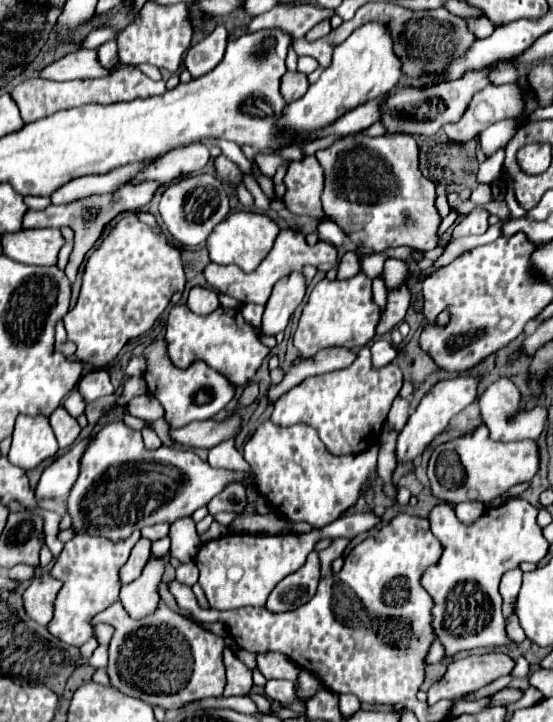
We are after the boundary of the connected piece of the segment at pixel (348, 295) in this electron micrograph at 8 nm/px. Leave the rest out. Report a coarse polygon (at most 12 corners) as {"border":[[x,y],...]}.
{"border":[[322,279],[294,347],[360,349],[376,337],[372,281]]}

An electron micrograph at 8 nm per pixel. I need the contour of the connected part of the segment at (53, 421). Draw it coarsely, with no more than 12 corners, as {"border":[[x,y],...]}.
{"border":[[58,407],[50,425],[60,449],[66,449],[80,435],[78,421]]}

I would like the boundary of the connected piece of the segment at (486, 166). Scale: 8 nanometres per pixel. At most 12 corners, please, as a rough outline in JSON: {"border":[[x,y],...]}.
{"border":[[504,151],[486,158],[478,168],[477,183],[500,176]]}

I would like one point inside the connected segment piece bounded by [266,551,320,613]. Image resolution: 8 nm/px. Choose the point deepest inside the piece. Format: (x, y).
(296, 589)

